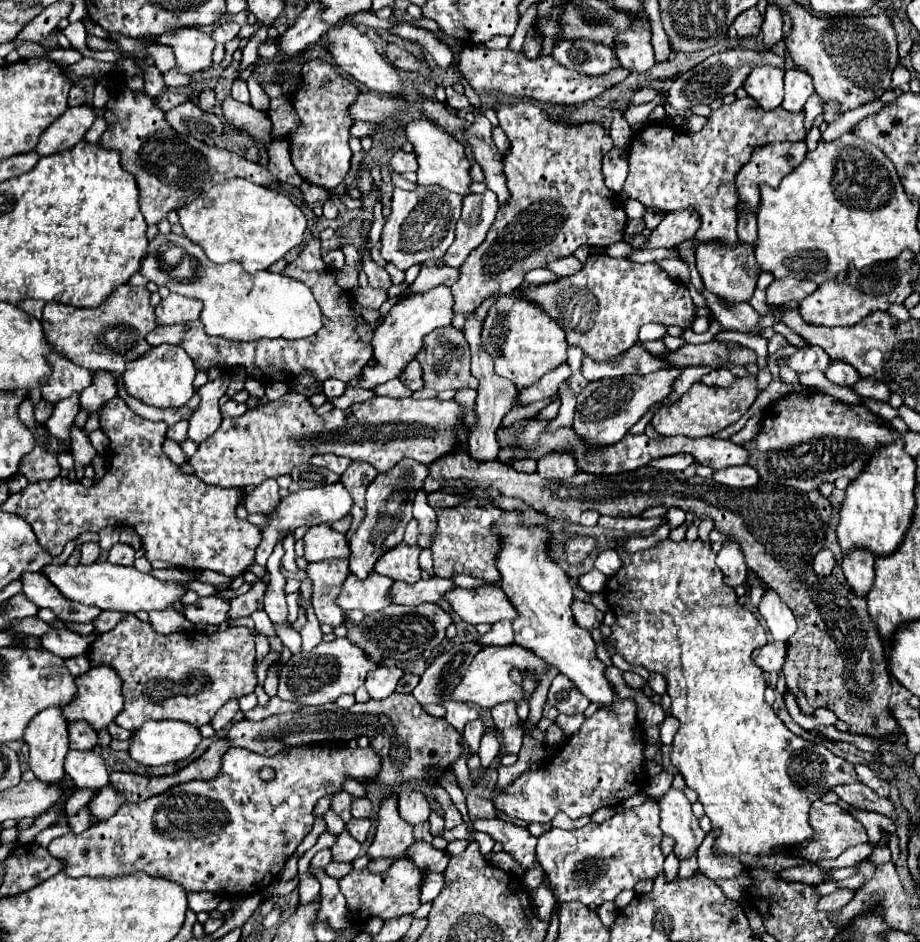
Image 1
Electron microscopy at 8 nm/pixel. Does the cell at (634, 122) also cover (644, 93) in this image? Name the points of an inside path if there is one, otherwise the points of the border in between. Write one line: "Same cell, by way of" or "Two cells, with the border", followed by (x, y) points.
Two cells, with the border (630, 105), (649, 103), (653, 99), (655, 99), (659, 91)

